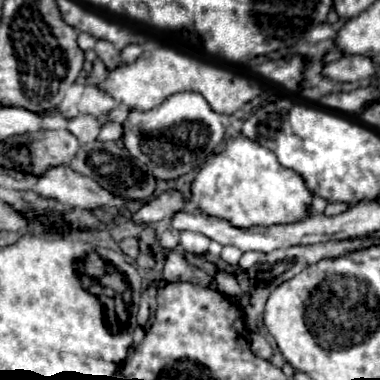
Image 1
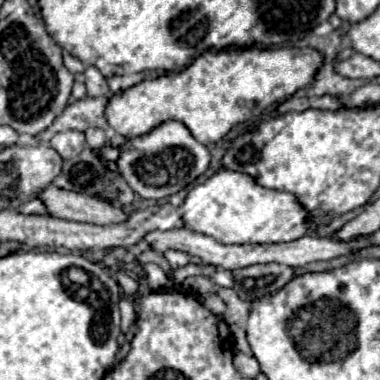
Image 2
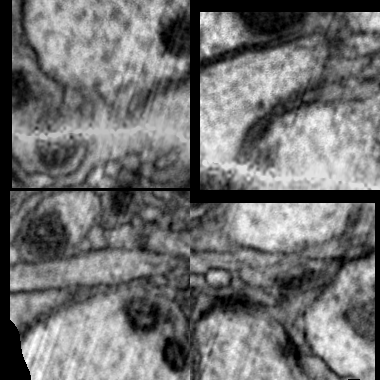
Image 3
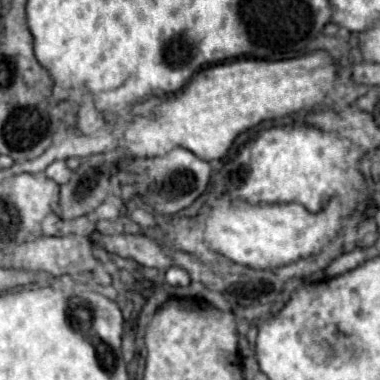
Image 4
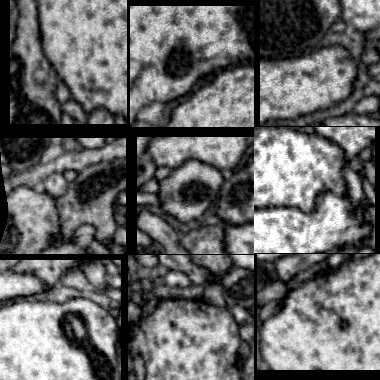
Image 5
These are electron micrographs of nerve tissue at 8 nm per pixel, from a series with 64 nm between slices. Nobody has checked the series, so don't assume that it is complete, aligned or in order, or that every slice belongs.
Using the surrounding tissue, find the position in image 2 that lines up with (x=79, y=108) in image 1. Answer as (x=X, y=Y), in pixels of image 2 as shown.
(x=65, y=124)

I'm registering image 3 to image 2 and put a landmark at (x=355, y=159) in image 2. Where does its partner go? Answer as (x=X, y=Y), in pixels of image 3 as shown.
(x=371, y=137)

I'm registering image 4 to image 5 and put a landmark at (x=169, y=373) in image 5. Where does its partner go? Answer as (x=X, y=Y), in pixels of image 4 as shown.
(x=168, y=372)

